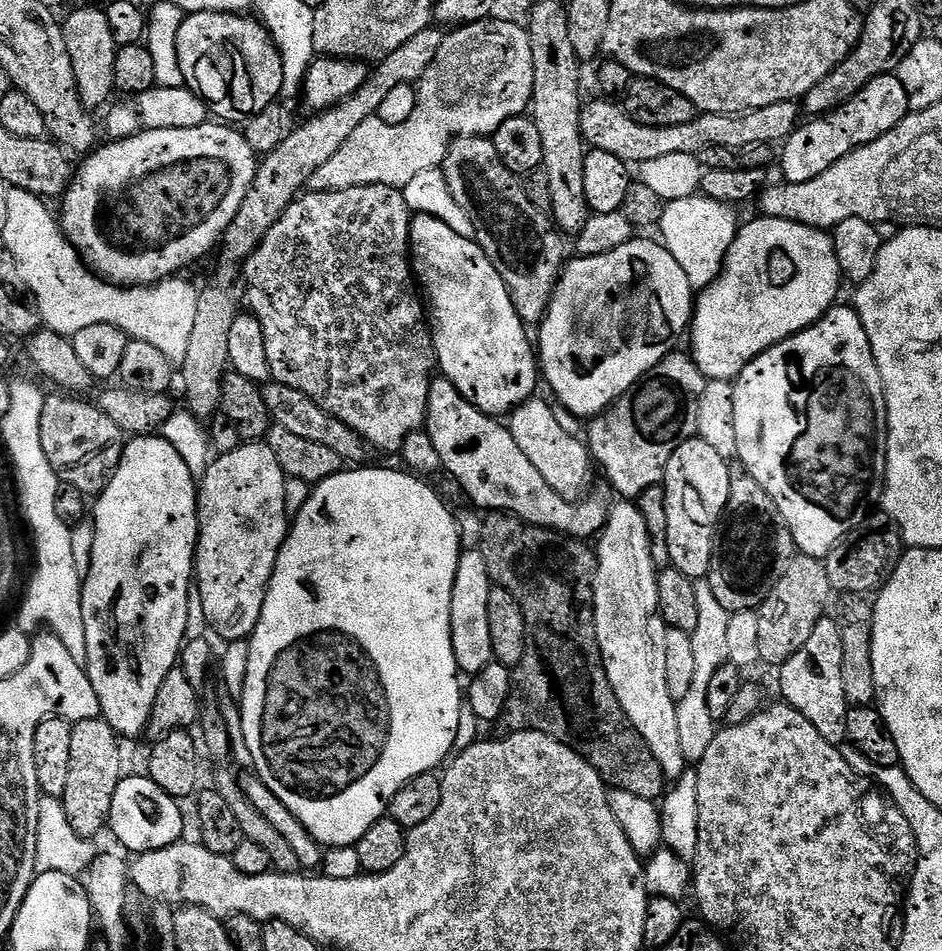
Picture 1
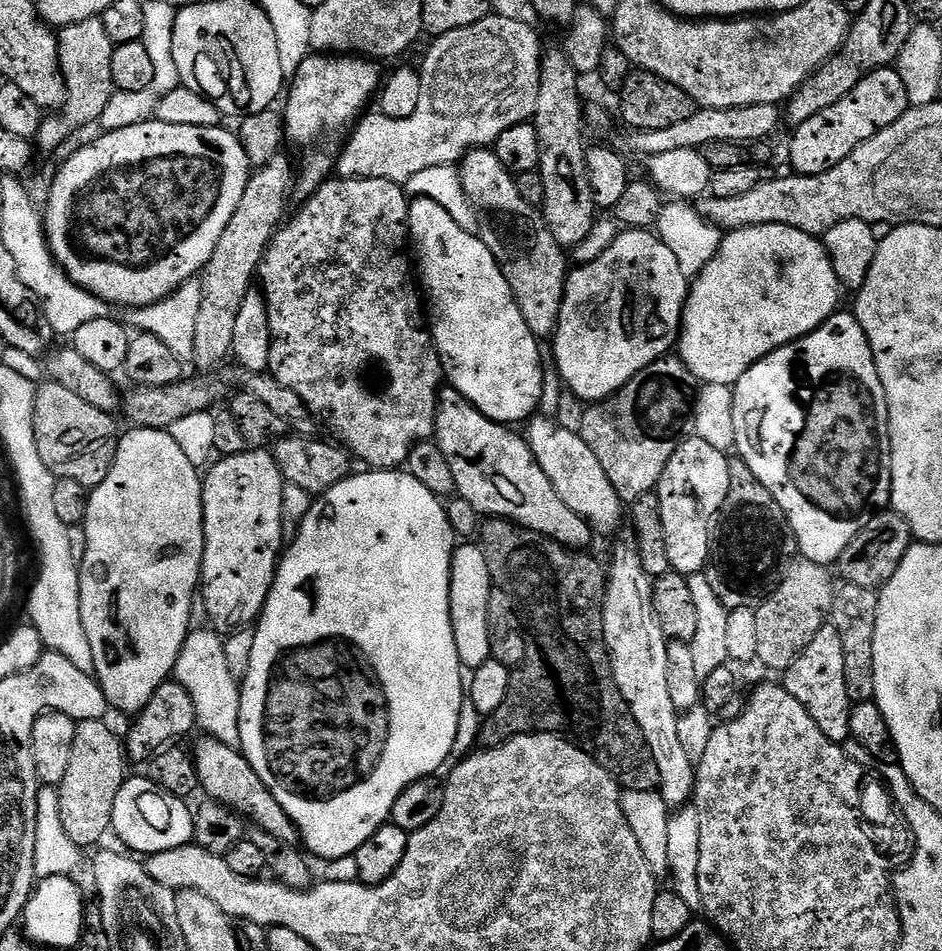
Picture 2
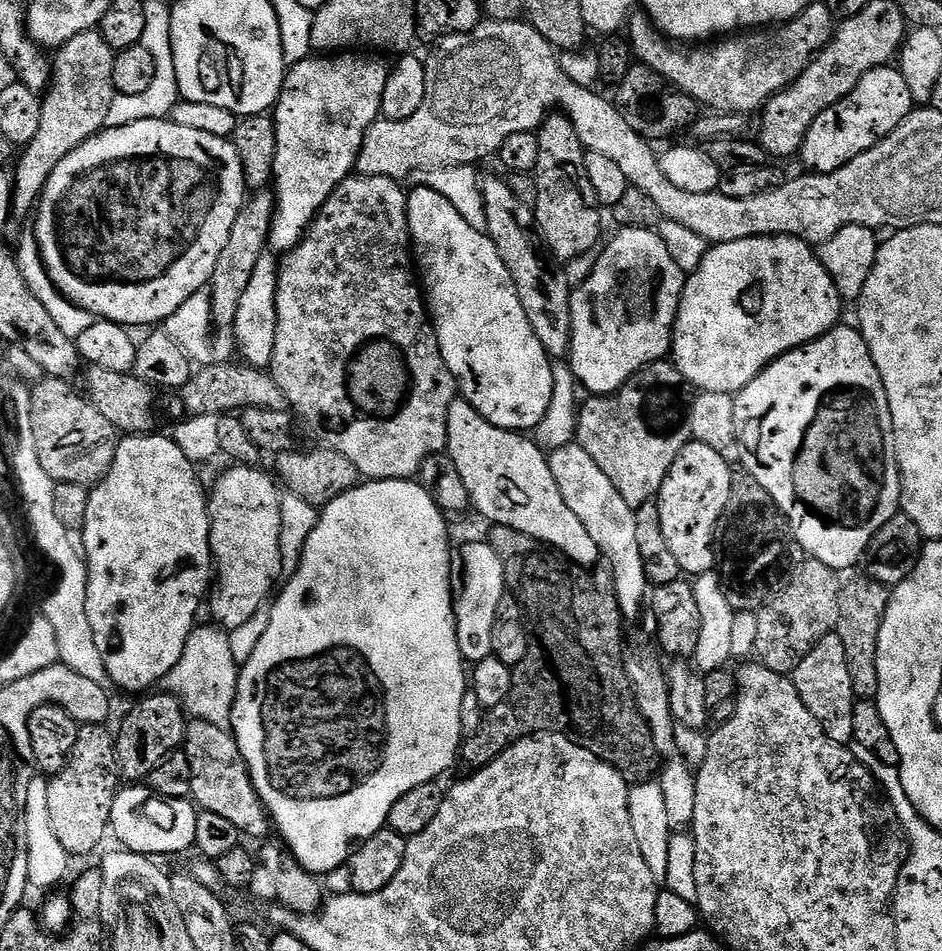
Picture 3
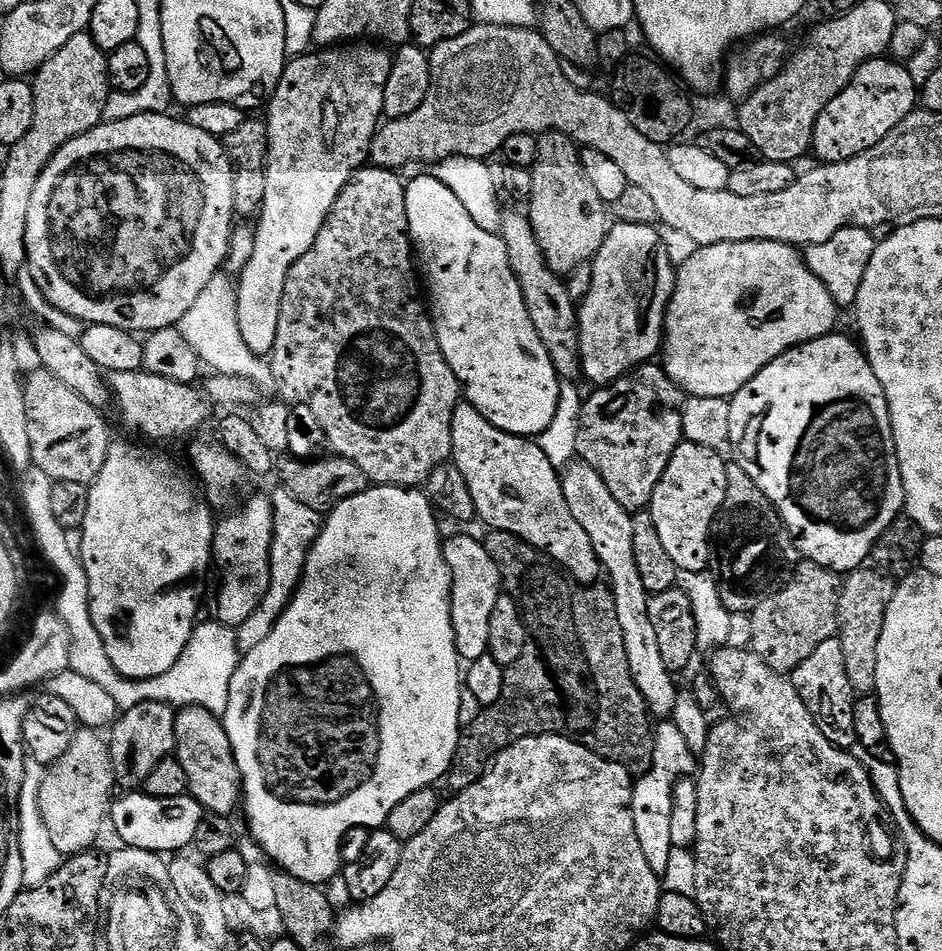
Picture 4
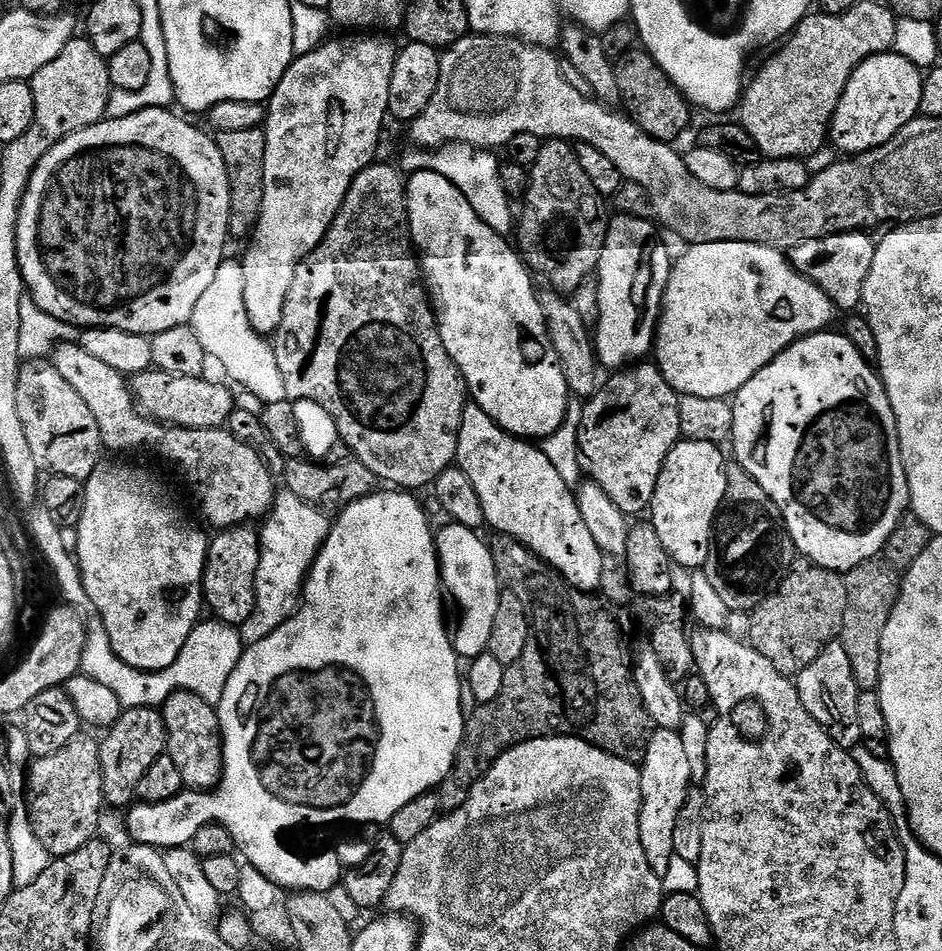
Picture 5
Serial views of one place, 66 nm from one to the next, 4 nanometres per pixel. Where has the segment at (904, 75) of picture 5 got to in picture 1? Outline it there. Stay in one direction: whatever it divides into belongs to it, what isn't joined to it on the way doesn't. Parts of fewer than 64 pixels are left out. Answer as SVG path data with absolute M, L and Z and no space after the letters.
M889 74L874 78L854 98L850 98L842 106L838 106L833 112L827 112L825 116L818 116L801 123L796 131L783 141L784 153L779 153L778 164L784 171L783 179L789 184L798 182L810 182L810 178L818 178L834 162L838 162L846 154L850 154L856 148L866 146L882 134L894 130L898 122L902 122L909 114L908 99L906 98L906 86L902 86L899 75Z

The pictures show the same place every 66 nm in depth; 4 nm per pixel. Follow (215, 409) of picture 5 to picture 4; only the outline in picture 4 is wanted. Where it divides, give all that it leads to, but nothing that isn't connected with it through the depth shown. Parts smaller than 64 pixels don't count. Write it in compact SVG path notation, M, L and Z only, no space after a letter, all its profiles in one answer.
M143 370L109 372L108 391L111 403L116 404L120 416L136 432L152 440L172 440L196 431L208 420L209 401L199 387L182 382L170 382L170 378L158 378Z

